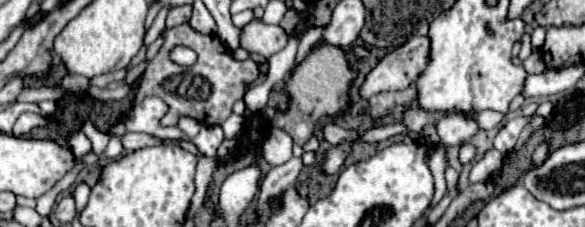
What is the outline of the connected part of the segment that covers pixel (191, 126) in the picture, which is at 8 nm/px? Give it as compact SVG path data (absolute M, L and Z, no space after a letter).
M183 116L183 118L179 118L179 120L177 120L177 128L179 128L181 132L185 132L189 138L193 138L193 136L197 136L197 134L199 134L201 124L199 124L197 120L189 118L189 116Z

